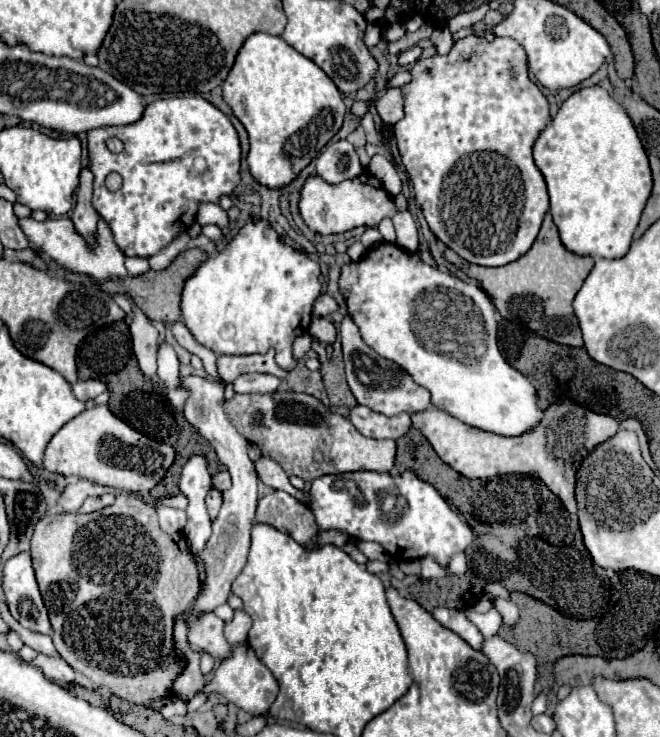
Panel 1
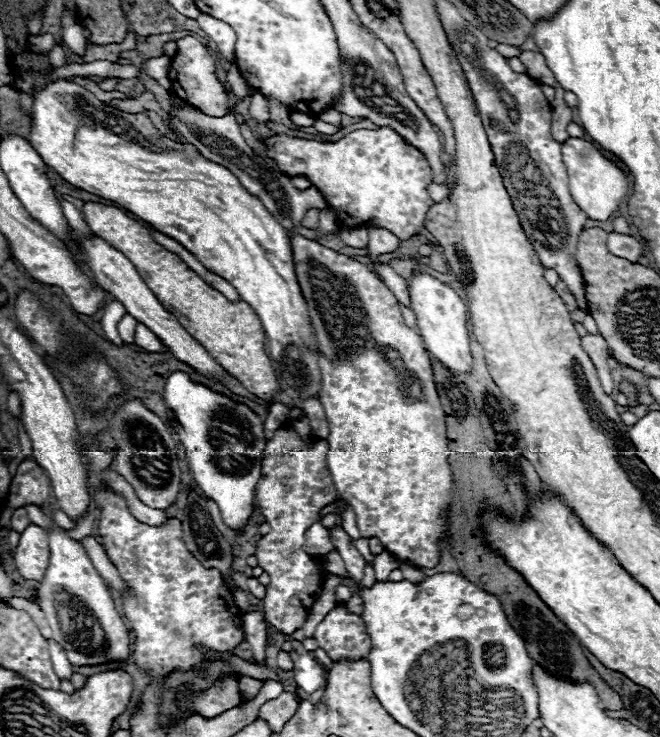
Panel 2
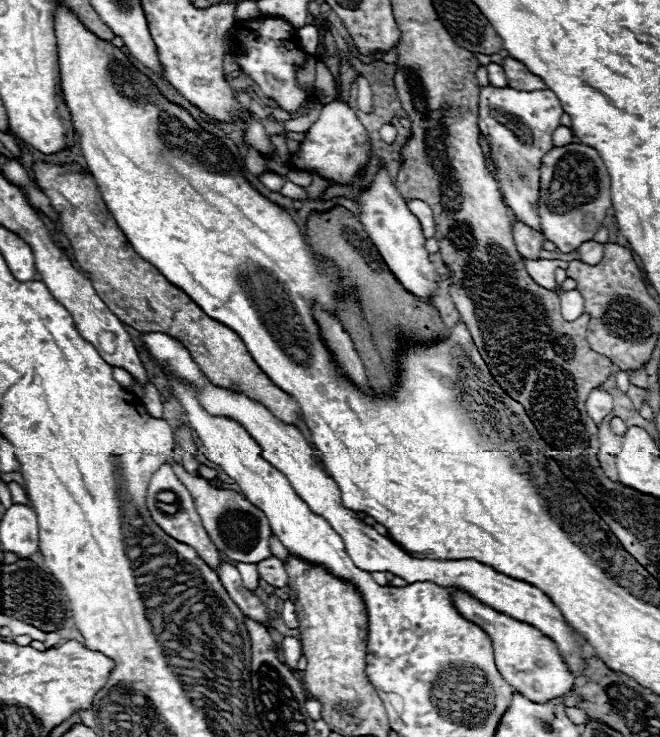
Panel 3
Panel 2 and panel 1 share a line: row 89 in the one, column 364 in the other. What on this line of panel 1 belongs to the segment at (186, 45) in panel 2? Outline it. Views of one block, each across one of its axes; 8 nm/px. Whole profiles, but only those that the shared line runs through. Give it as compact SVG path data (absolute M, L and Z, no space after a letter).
M362 172L360 176L352 180L342 180L338 184L328 184L320 176L308 176L300 190L298 210L306 226L318 234L346 232L356 226L378 226L382 218L392 218L398 212L394 198L370 172Z

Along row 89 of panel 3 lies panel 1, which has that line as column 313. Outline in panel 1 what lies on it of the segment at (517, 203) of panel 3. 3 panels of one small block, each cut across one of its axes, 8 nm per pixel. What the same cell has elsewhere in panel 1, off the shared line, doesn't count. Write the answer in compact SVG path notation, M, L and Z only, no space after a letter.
M412 470L392 476L388 472L346 472L316 478L310 488L310 510L322 530L338 528L358 540L372 540L396 560L418 560L434 556L440 564L448 564L450 556L466 550L474 540L472 528L454 512L438 490L420 480Z

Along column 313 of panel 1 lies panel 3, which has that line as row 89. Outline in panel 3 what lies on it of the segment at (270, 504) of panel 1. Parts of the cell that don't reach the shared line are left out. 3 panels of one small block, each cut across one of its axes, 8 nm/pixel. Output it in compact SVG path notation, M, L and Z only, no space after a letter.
M512 56L504 58L502 68L506 74L508 86L512 86L514 90L546 90L546 84L538 76L534 76L522 62L514 60Z

